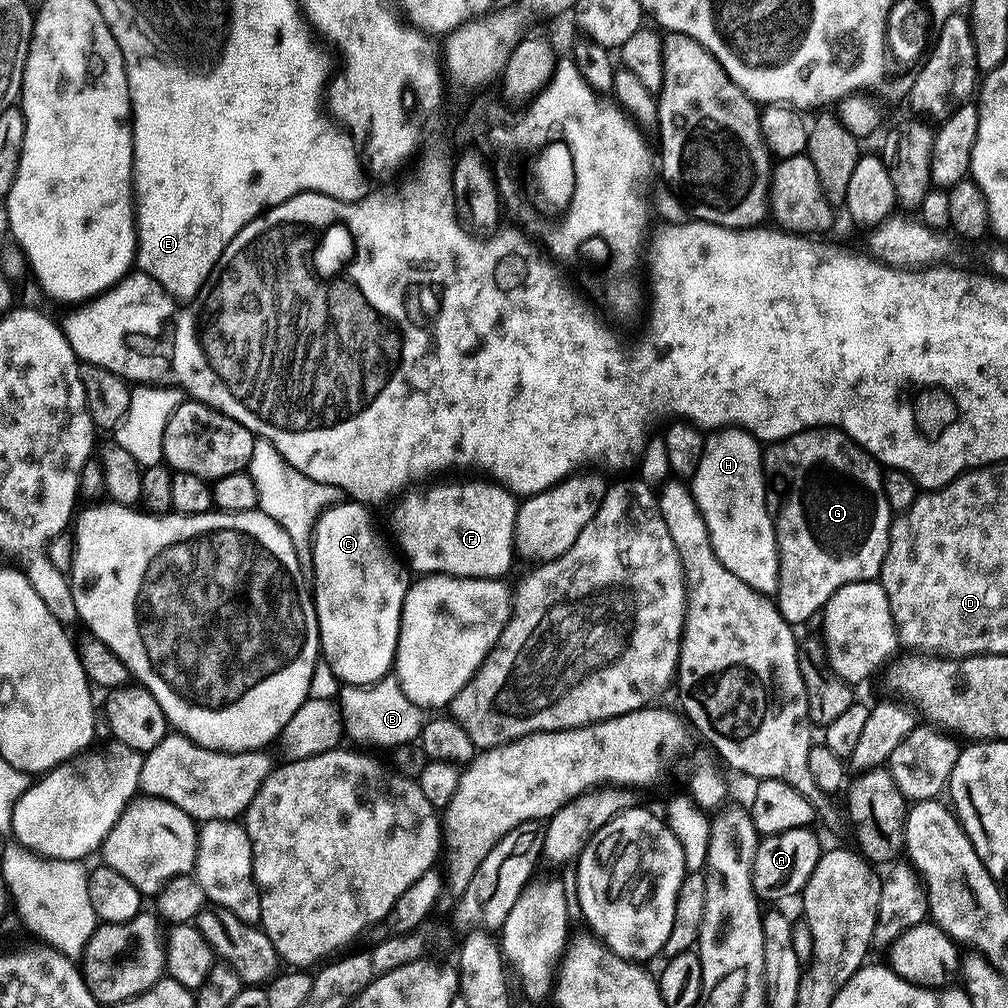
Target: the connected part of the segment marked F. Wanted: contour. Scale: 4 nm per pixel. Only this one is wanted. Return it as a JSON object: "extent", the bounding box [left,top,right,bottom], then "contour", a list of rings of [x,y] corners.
{"extent":[392,484,518,580],"contour":[[[446,484],[425,496],[410,496],[392,516],[392,532],[404,551],[403,559],[412,563],[416,574],[443,574],[455,578],[487,580],[500,578],[514,561],[514,526],[518,500],[503,486],[488,484]]]}

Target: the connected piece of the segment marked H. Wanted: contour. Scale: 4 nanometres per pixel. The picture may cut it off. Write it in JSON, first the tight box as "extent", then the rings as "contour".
{"extent":[690,426,780,593],"contour":[[[725,426],[709,431],[702,450],[702,462],[698,462],[698,470],[691,478],[690,487],[692,497],[706,522],[714,554],[722,562],[722,566],[726,566],[730,574],[742,578],[742,582],[749,584],[756,592],[775,593],[780,574],[780,554],[776,547],[774,516],[770,508],[768,512],[770,492],[766,487],[761,441],[739,426]]]}

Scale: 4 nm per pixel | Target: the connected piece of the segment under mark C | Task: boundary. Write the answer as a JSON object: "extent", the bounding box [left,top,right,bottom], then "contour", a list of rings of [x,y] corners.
{"extent":[312,502,406,685],"contour":[[[342,502],[336,507],[324,513],[320,517],[314,529],[314,545],[316,550],[312,554],[312,568],[316,571],[316,580],[314,576],[314,599],[316,601],[316,617],[320,623],[320,651],[322,653],[323,663],[328,663],[328,668],[337,676],[338,679],[344,680],[345,685],[349,684],[375,684],[383,676],[389,675],[396,659],[396,646],[400,642],[400,615],[404,609],[404,594],[406,583],[404,576],[400,573],[401,561],[392,557],[392,552],[386,545],[380,541],[378,533],[372,529],[372,520],[368,517],[369,509],[359,502]]]}

